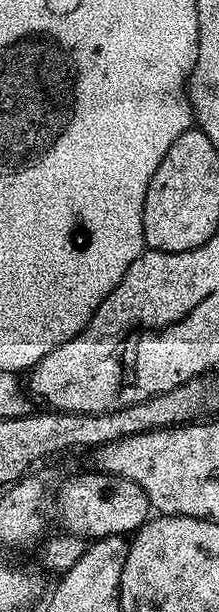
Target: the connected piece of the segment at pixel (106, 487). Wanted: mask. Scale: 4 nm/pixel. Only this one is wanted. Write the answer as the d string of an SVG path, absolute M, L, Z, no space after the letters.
M91 470L68 480L56 496L56 512L74 536L101 540L104 536L127 537L150 518L150 505L142 486L121 476Z

